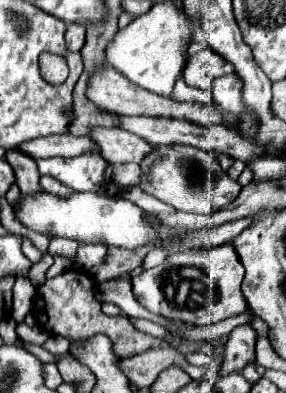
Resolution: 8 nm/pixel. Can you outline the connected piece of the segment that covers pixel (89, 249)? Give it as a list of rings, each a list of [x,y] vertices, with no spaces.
[[[79,246],[74,267],[90,270],[96,264],[104,262],[104,258],[106,258],[106,246]]]

